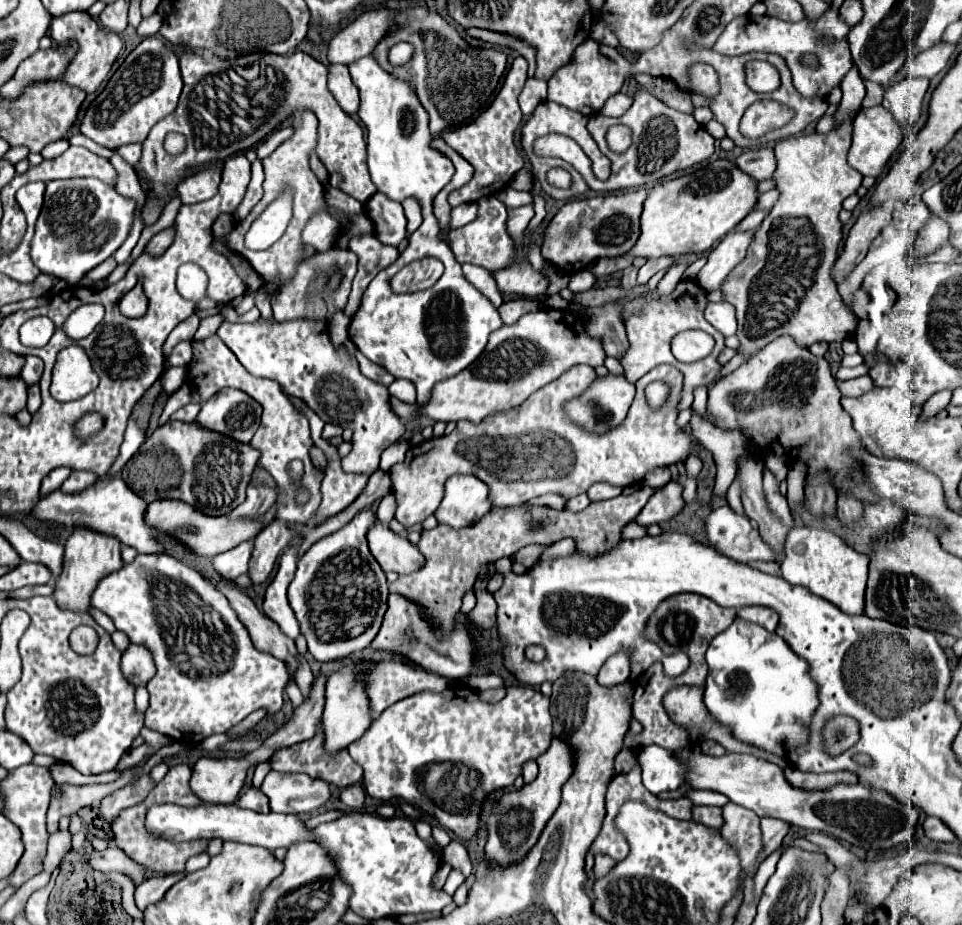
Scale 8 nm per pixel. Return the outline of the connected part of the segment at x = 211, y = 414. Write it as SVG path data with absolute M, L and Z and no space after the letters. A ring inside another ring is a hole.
M221 389L201 405L197 423L249 443L260 425L262 407L241 389Z

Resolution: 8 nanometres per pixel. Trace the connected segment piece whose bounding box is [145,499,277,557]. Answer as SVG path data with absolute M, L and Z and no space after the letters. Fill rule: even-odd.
M155 499L149 507L147 507L147 515L145 519L155 527L161 529L163 533L173 535L175 539L179 539L181 543L185 543L189 549L193 549L199 555L207 555L207 557L215 557L217 553L229 551L233 547L237 547L241 541L247 539L255 539L257 533L269 525L273 519L277 517L277 507L271 507L269 513L265 513L261 519L257 517L241 517L241 519L229 519L229 515L221 515L221 517L209 517L197 509L193 509L191 505L177 501L177 499Z

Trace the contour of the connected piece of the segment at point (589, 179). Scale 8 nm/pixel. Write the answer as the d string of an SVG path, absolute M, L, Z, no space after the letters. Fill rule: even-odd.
M637 89L635 93L635 101L631 105L631 109L623 115L623 117L603 117L603 115L593 115L587 123L587 129L591 133L591 137L595 139L595 143L599 145L599 149L611 159L611 177L607 181L599 181L593 171L591 171L591 161L587 157L569 157L567 153L561 155L563 161L567 161L569 165L573 165L581 177L585 179L585 183L599 193L609 193L609 191L619 191L619 189L635 189L635 187L643 187L647 183L654 183L665 175L671 175L675 171L681 171L701 163L703 159L711 157L715 151L715 139L703 129L703 125L699 125L693 115L687 113L679 113L675 109L669 109L665 103L661 103L657 97L653 97L649 91L645 89ZM611 125L626 125L631 129L631 145L625 153L613 153L605 141L605 133Z

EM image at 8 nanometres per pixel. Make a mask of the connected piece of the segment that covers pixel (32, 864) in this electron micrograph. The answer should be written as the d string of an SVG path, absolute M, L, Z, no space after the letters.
M21 765L19 769L9 771L7 779L1 781L1 787L5 791L5 809L1 809L1 813L21 829L23 843L25 843L25 853L15 873L11 875L11 885L15 887L21 887L23 881L27 881L29 877L41 871L41 863L43 863L45 849L47 849L47 837L49 837L45 831L45 815L47 815L53 785L55 783L49 771L45 767L35 767L35 765Z

